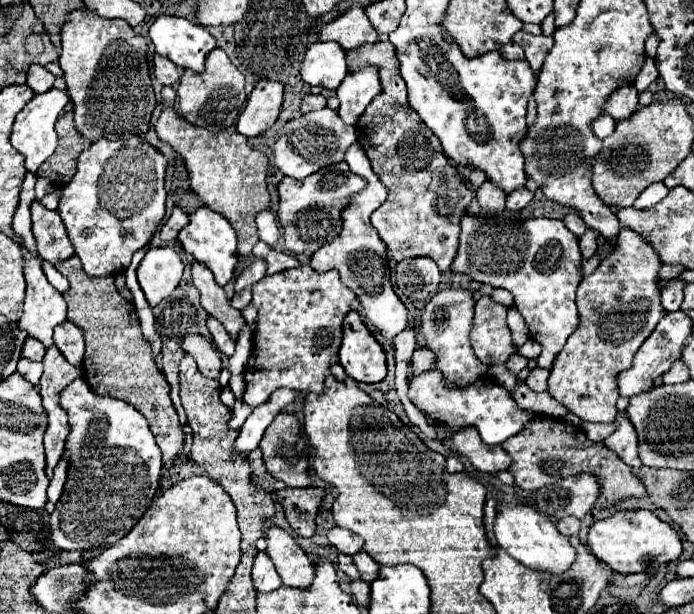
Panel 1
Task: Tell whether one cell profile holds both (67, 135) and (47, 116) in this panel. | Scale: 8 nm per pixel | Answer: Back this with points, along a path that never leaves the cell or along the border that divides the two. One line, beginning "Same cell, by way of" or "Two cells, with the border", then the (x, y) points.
Two cells, with the border (36, 174), (40, 165), (48, 157), (51, 157), (56, 150), (58, 134), (55, 130), (55, 124), (68, 108)

